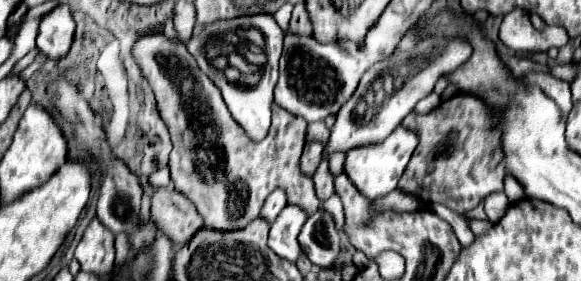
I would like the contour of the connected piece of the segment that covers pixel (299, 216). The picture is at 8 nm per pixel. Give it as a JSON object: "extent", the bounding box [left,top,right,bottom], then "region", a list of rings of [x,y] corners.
{"extent":[268,204,306,262],"region":[[[288,204],[276,222],[270,226],[268,234],[268,246],[278,254],[278,258],[284,258],[288,262],[296,262],[298,256],[302,254],[300,244],[298,244],[298,234],[306,222],[306,214],[302,208]]]}

